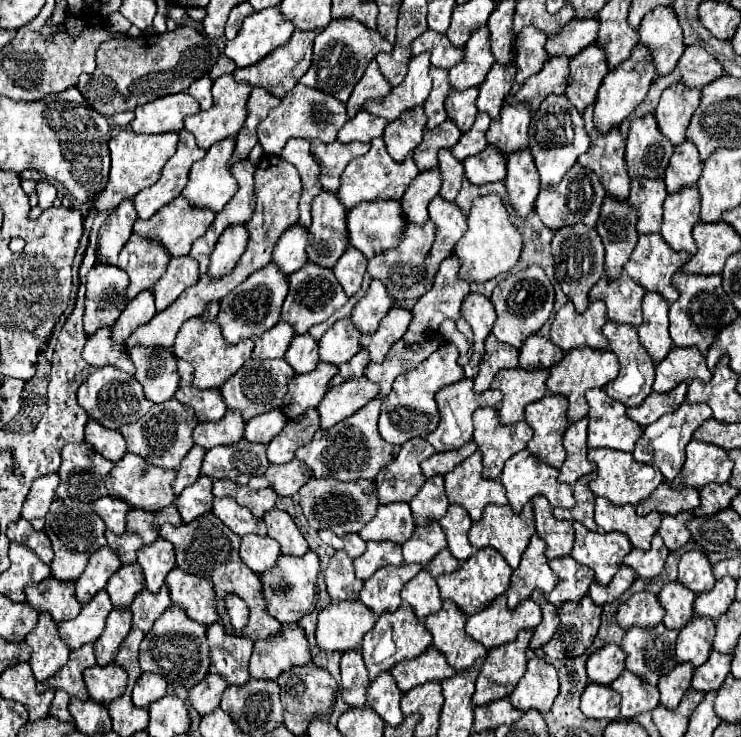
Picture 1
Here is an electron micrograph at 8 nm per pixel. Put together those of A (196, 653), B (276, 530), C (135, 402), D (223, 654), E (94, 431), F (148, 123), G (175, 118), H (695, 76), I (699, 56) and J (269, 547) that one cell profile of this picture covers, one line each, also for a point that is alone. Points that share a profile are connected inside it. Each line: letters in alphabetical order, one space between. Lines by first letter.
A
B
C
D
E
F G
H I
J

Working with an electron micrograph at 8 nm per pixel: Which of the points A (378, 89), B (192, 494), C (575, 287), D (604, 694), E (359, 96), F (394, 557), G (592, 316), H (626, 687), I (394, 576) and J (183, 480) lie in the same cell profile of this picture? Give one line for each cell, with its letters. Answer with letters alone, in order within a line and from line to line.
A E
B
C
D
F
G
H
I
J

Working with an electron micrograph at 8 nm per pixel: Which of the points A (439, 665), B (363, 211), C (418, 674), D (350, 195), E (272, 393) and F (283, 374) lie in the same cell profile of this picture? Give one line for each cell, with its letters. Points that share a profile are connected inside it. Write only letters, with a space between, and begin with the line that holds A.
A C
B
D
E F

